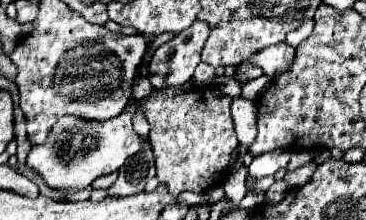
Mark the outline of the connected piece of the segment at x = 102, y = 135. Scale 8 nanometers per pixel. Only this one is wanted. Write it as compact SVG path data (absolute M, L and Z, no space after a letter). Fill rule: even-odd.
M130 105L118 117L110 121L84 121L80 117L62 117L50 131L44 145L34 145L28 153L28 167L36 169L52 189L84 189L104 173L112 173L124 165L128 157L146 147L144 141L132 127L132 113L136 105ZM86 137L92 137L92 145L86 149Z

